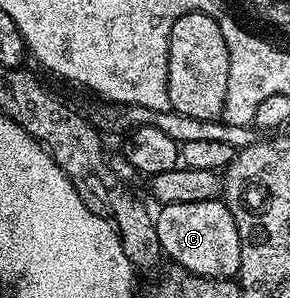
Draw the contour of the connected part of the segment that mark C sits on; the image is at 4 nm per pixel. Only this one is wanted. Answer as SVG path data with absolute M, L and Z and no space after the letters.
M222 199L205 202L164 204L154 217L159 251L172 260L176 269L204 276L206 280L238 277L241 266L241 242L233 214Z

